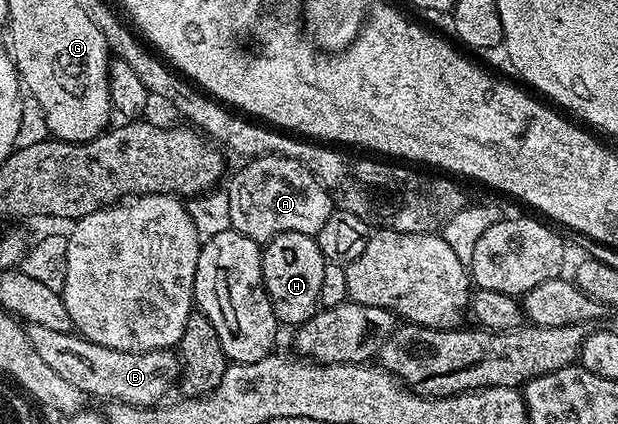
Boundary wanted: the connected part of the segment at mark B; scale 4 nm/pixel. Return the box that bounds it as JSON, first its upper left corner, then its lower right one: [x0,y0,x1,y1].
[27,324,179,407]

